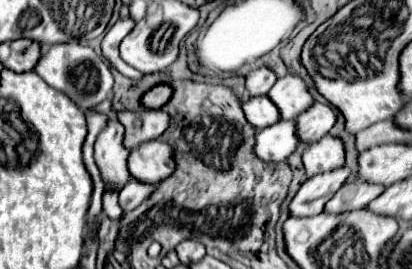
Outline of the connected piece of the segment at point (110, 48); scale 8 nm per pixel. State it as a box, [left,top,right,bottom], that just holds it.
[102,17,142,79]

